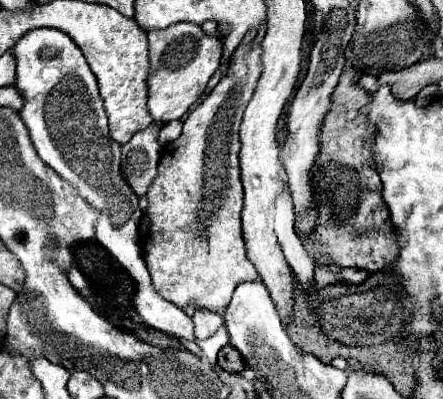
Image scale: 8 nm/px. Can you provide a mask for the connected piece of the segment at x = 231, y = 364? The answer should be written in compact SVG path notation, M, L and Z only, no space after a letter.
M225 345L219 353L219 367L223 367L229 373L241 373L245 369L245 361L239 355L239 351L235 351L235 347Z

